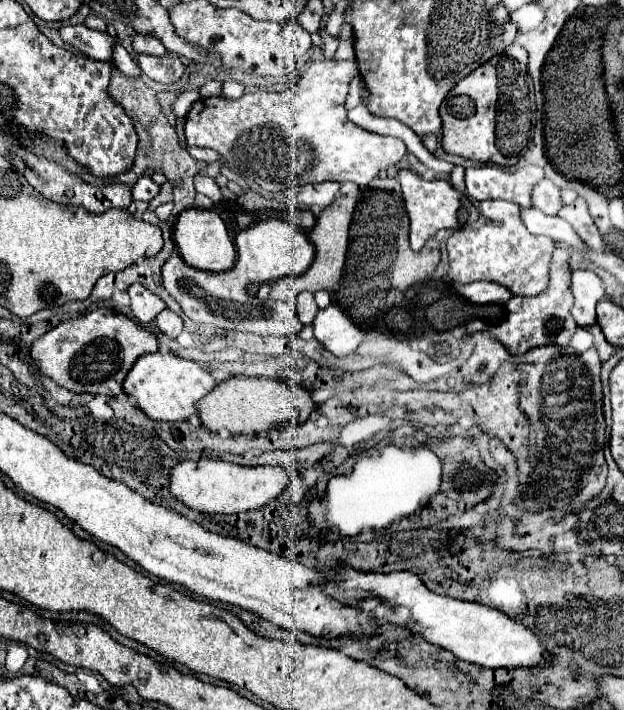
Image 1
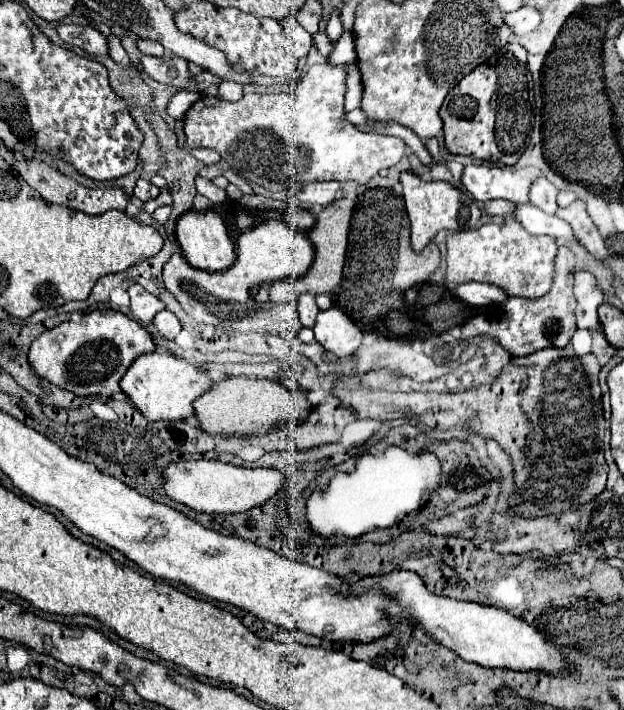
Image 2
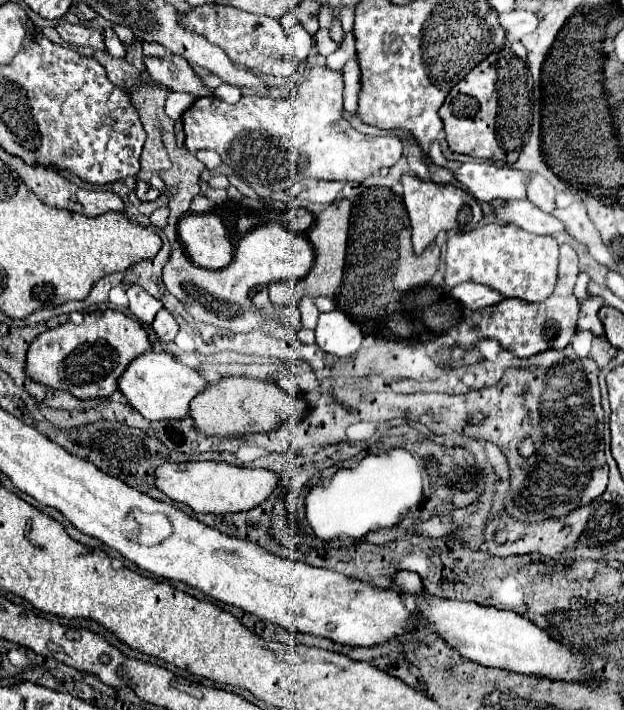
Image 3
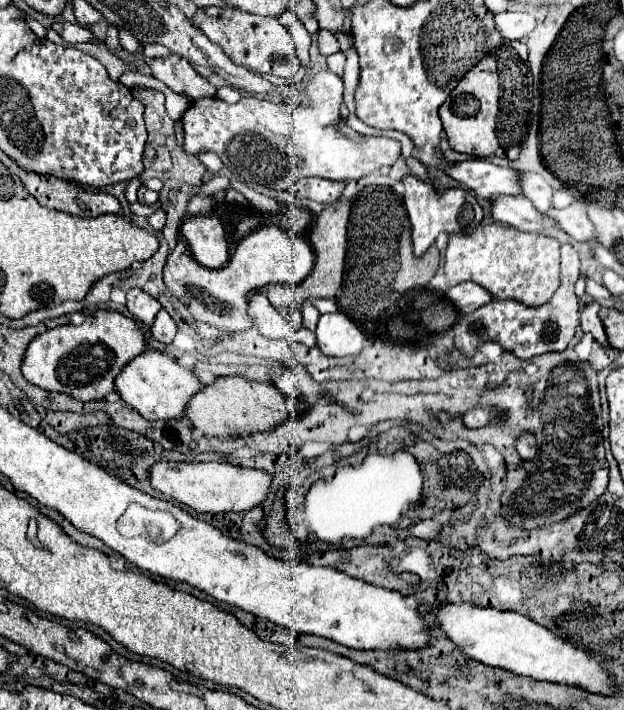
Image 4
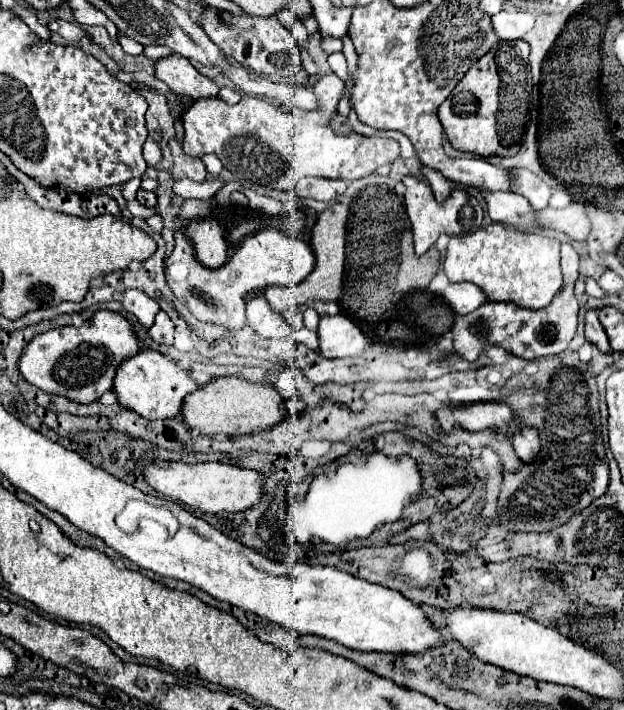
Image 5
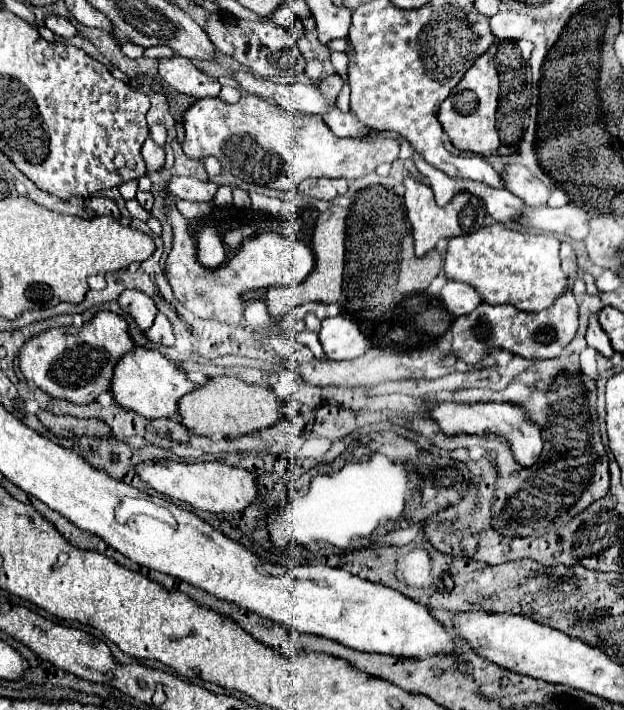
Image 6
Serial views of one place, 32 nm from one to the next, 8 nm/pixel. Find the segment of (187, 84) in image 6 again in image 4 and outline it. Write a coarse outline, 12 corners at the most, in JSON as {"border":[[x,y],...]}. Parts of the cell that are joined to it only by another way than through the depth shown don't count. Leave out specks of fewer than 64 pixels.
{"border":[[182,56],[150,60],[154,78],[192,100],[216,96]]}

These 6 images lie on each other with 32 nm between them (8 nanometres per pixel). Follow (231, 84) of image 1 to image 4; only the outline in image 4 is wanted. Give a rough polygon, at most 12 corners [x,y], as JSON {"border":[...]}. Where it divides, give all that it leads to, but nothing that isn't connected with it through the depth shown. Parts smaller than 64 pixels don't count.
{"border":[[232,86],[218,88],[216,96],[226,102],[238,102],[242,92]]}

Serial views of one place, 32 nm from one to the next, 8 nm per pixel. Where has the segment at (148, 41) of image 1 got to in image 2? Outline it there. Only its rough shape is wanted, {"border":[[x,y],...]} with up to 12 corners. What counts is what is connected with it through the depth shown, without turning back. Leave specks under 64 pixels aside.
{"border":[[138,40],[138,48],[148,56],[164,56],[164,46],[152,40]]}

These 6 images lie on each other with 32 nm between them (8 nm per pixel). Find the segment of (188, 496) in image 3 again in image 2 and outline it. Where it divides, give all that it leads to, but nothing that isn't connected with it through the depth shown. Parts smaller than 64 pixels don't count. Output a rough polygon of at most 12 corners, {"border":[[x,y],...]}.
{"border":[[218,460],[162,468],[166,494],[196,512],[248,512],[282,488],[274,468]]}

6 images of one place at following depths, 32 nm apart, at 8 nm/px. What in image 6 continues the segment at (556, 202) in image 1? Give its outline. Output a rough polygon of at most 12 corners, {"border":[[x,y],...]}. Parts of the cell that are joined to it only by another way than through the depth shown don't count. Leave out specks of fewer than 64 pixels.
{"border":[[526,166],[500,170],[504,186],[528,206],[546,204],[550,188]]}

